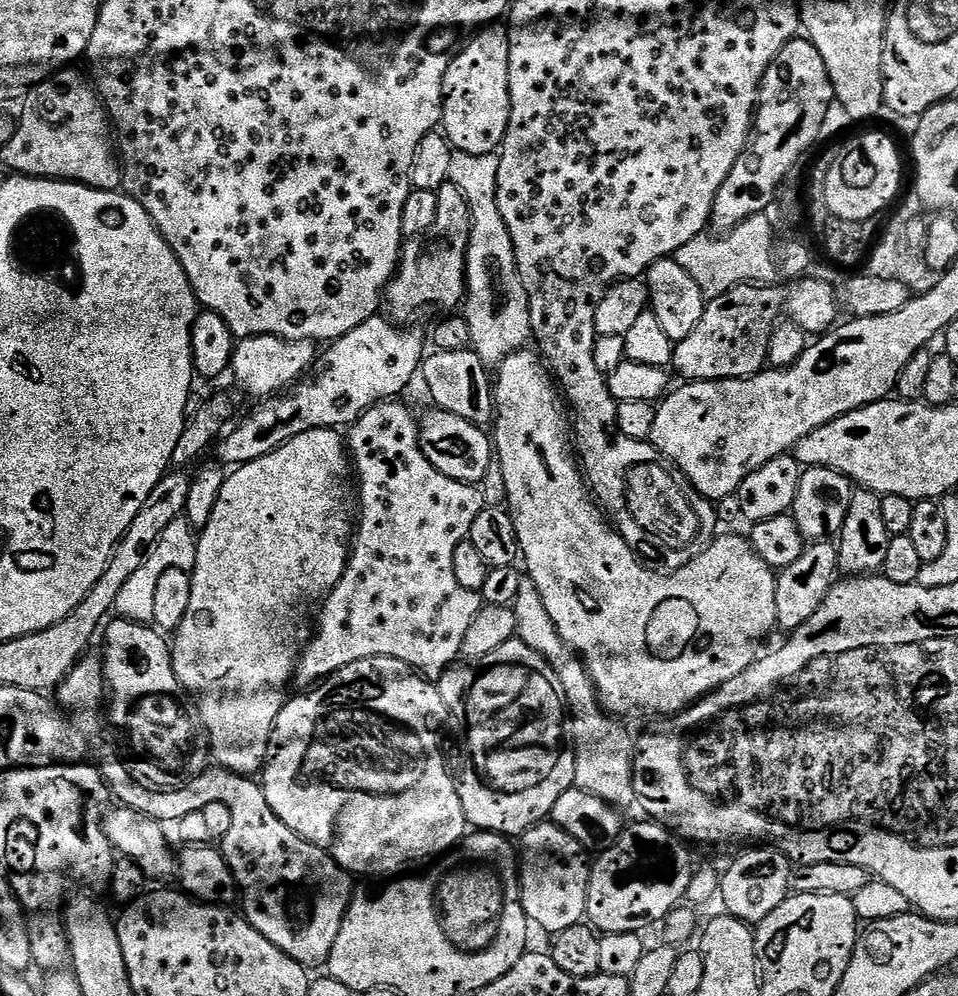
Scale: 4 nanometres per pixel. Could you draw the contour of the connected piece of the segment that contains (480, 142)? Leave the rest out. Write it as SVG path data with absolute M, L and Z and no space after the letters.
M497 22L467 41L452 59L444 79L442 131L453 149L462 152L496 152L504 143L510 118L508 93L508 29Z

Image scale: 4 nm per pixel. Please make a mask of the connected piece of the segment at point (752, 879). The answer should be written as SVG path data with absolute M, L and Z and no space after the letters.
M760 846L757 852L748 852L740 856L728 869L723 869L720 878L719 903L724 903L723 911L736 920L743 920L749 926L755 926L766 918L766 914L778 910L782 902L790 895L793 865L787 856L779 850Z

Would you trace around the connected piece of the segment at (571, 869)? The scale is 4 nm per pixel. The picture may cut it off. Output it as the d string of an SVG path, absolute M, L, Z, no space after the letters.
M541 822L528 829L522 843L520 901L529 921L547 934L555 934L581 923L586 916L587 888L592 872L589 853L584 845L551 822Z

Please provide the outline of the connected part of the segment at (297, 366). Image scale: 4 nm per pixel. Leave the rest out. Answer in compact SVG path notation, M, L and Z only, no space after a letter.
M245 336L235 345L230 372L231 375L236 375L236 380L246 395L267 398L293 387L309 375L310 369L318 360L316 348L317 345L310 340L284 340L280 336Z

